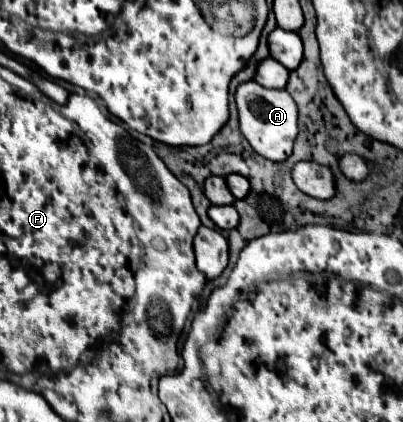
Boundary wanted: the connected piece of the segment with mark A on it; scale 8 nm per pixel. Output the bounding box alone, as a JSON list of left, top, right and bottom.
[236,81,298,161]

